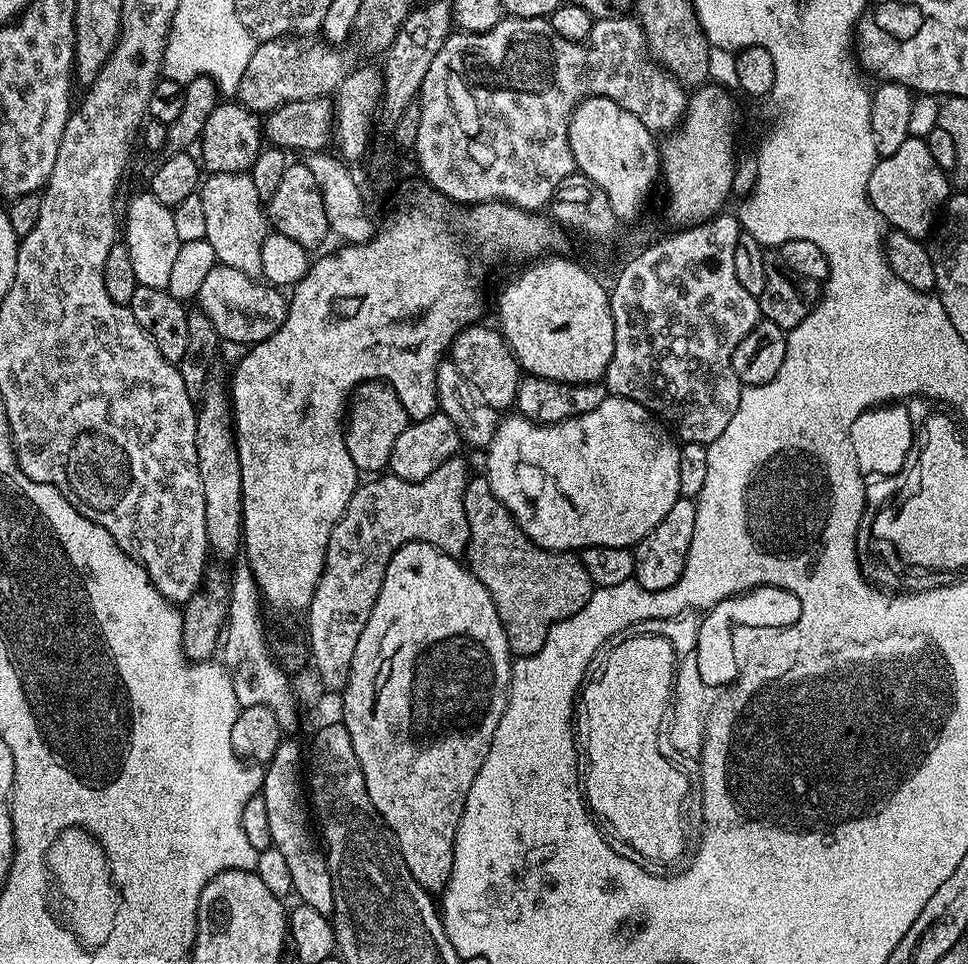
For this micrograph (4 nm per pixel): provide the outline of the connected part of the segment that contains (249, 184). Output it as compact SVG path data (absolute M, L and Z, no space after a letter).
M213 172L203 181L198 194L206 214L204 240L219 263L256 278L262 270L262 242L270 235L265 201L260 199L254 178L248 172Z

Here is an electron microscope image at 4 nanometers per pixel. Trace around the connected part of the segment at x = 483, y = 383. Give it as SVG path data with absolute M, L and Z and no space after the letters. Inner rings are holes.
M483 323L471 324L452 342L450 362L458 366L462 378L486 398L490 407L497 410L511 409L516 403L518 386L522 379L522 369L516 356L495 327L483 328Z

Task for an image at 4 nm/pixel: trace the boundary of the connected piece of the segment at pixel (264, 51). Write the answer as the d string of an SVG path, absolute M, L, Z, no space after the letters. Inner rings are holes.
M295 39L259 41L250 54L250 63L238 82L235 99L257 114L273 112L278 106L295 100L309 100L319 96L331 97L346 75L344 56L339 47L327 42L303 48Z

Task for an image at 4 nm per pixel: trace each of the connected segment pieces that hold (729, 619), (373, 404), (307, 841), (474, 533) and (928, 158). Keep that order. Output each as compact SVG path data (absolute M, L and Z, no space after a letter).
M748 584L748 588L728 592L728 596L716 604L716 612L708 616L704 632L700 632L700 672L704 672L704 680L708 680L708 684L732 680L732 640L728 640L728 628L732 628L732 624L788 624L788 620L796 618L796 608L804 608L804 600L792 600L792 592L784 596L780 584Z
M366 380L358 384L353 389L348 406L348 415L345 427L345 442L347 446L347 456L354 462L357 471L361 473L372 472L368 474L381 473L388 465L389 456L392 453L394 442L402 434L403 430L408 427L410 417L402 406L401 399L389 384L381 380Z
M285 739L278 746L274 758L268 761L264 769L262 795L270 822L272 847L278 850L278 854L282 854L282 859L290 870L295 899L318 910L318 914L331 917L334 890L328 869L328 857L318 843L318 836L310 819L310 804L306 799L306 784L302 779L302 748L300 752L294 741Z
M473 475L464 495L466 522L470 526L467 567L488 588L506 630L508 646L517 657L533 656L542 648L552 624L582 610L591 599L594 585L579 555L547 552L525 536L501 500L488 488L483 475Z
M909 136L902 146L898 146L898 150L894 150L894 154L877 159L868 183L868 200L875 208L877 217L889 229L924 238L933 231L937 210L943 209L948 202L948 178L949 173L934 162L927 139Z

